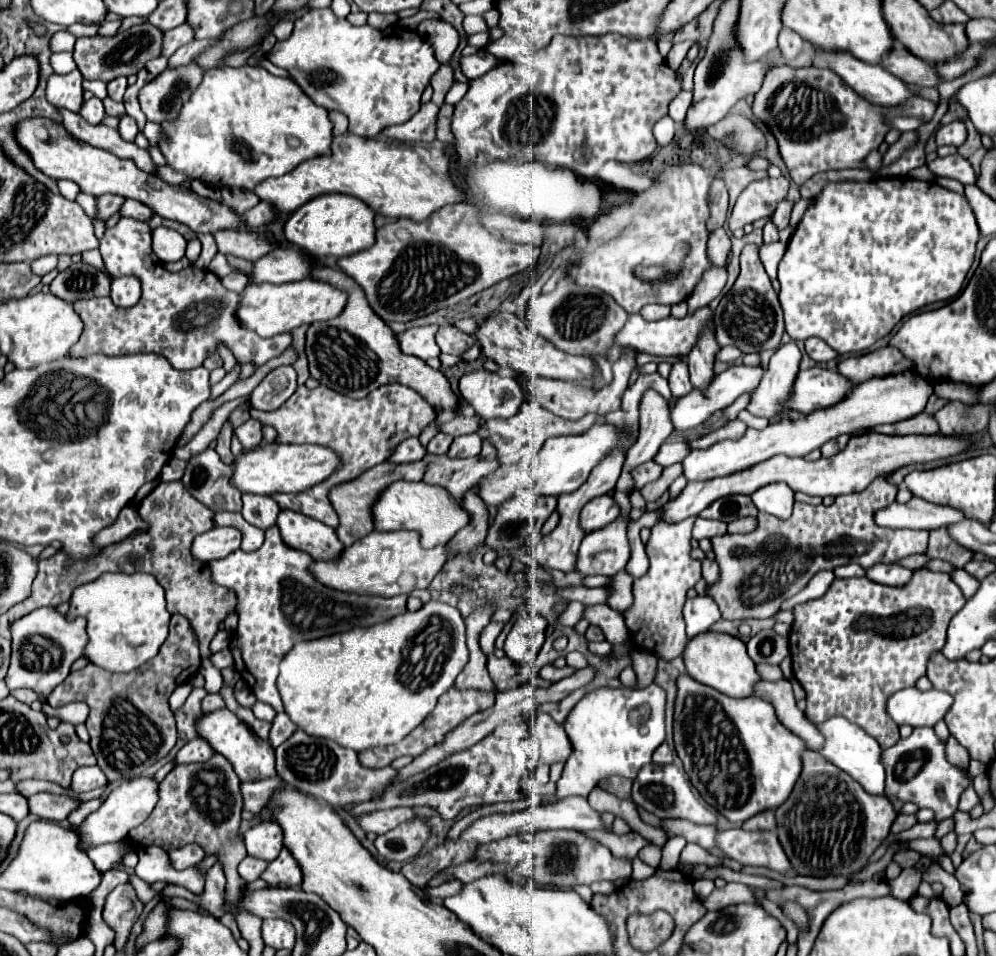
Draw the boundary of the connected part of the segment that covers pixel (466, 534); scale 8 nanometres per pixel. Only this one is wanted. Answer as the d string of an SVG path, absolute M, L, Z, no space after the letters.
M477 486L465 494L463 506L465 506L465 510L471 510L471 522L463 530L459 530L455 534L455 538L451 538L451 542L447 546L451 556L463 556L463 554L469 554L475 548L479 548L481 542L485 540L485 532L489 526L487 506L477 496Z

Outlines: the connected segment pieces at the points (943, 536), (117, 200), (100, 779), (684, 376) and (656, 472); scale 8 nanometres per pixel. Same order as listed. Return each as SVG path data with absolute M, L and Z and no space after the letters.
M939 528L939 530L931 530L929 546L927 546L925 556L945 560L945 562L953 564L955 568L963 568L971 560L973 552L959 546L957 542L953 542L947 534L947 528Z
M103 194L97 200L97 214L95 214L95 218L97 220L111 218L121 208L121 204L123 204L123 198L121 196L107 196L107 194Z
M81 766L73 772L71 790L75 792L89 792L93 788L99 788L107 784L107 778L99 766Z
M675 362L669 374L669 388L675 398L681 398L693 390L691 380L689 380L689 370L685 362Z
M645 462L645 464L641 464L639 468L635 468L633 470L633 478L635 478L635 486L637 488L643 488L645 484L649 484L649 482L655 482L659 476L661 476L661 472L663 472L663 466L659 466L657 462Z

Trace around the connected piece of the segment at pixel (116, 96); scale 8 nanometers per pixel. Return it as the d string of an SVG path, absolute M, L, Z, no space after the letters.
M115 78L115 80L111 80L111 82L107 84L109 98L115 100L115 102L123 102L125 88L127 88L127 78Z

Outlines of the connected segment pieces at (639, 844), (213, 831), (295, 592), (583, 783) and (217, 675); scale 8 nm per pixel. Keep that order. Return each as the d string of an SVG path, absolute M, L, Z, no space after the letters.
M593 830L585 832L590 838L599 840L605 844L613 856L617 858L625 858L625 860L633 860L637 856L637 852L647 844L647 840L637 834L637 832L629 832L629 834L613 834L613 832L603 832L601 830Z
M215 754L207 762L175 766L159 784L159 802L149 818L129 832L131 842L137 846L161 846L167 852L195 842L203 846L205 854L217 854L227 876L227 900L235 902L245 884L237 874L237 864L247 854L243 840L237 836L243 812L239 784L241 780L233 766L221 754Z
M277 526L265 530L265 542L259 550L235 550L225 558L209 562L211 580L233 590L237 596L239 624L229 644L235 668L245 684L253 690L257 700L271 704L277 712L283 712L283 702L277 690L279 664L297 642L315 640L357 626L373 626L389 620L391 616L407 612L405 594L391 598L373 594L361 596L321 586L309 574L311 562L313 558L309 554L303 554L281 540Z
M655 682L647 688L599 688L583 696L577 706L569 712L565 722L565 732L571 738L571 758L565 762L563 774L557 782L557 796L565 798L571 794L587 796L589 790L601 780L609 776L623 776L629 780L637 778L637 772L651 762L653 752L665 740L665 704L667 694Z
M203 660L199 672L205 676L205 690L207 692L219 692L219 688L221 688L221 672L211 664L211 660Z

